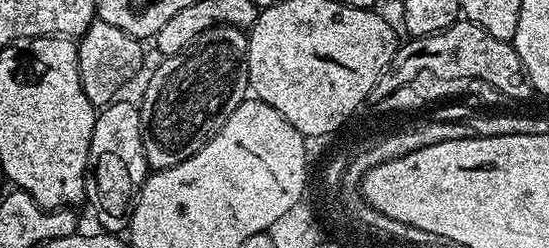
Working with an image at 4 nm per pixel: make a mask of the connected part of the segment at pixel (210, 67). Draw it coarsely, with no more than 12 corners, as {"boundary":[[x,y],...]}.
{"boundary":[[202,31],[138,101],[148,168],[193,157],[250,93],[248,38]]}

